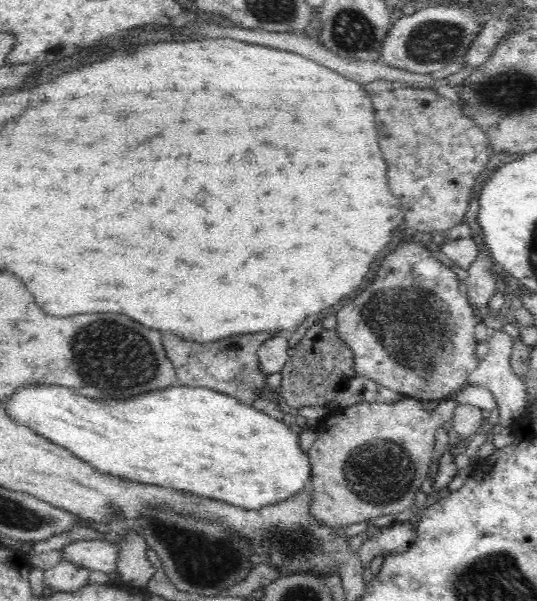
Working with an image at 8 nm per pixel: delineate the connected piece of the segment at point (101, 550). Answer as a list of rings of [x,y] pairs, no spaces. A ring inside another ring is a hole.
[[[78,540],[62,548],[62,559],[76,563],[90,571],[100,570],[100,572],[116,573],[118,564],[117,544],[102,540]]]

